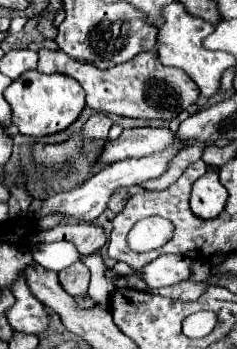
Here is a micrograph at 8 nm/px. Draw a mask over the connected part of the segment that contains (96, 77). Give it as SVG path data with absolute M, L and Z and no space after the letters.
M40 49L38 51L38 71L40 73L64 73L74 77L86 91L86 103L94 111L136 117L136 119L174 119L188 105L196 103L200 97L194 81L176 67L166 67L160 63L158 53L146 51L138 53L134 59L120 63L110 69L98 69L90 63L78 63L62 51Z

